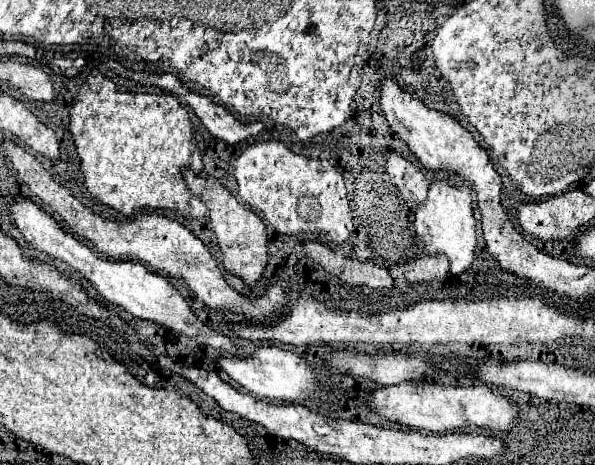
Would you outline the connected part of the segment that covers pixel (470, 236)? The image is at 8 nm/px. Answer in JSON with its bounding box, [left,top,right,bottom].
[415,180,477,276]

